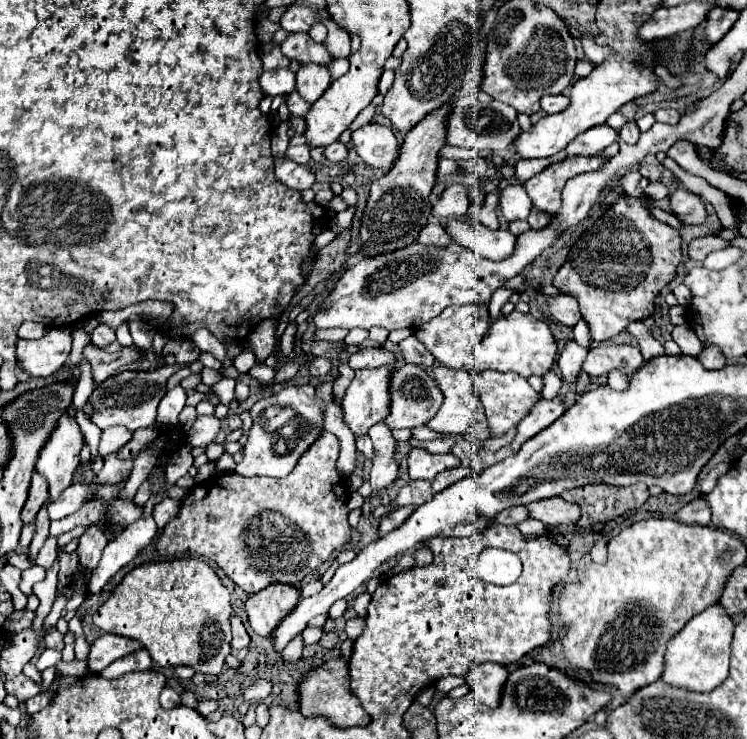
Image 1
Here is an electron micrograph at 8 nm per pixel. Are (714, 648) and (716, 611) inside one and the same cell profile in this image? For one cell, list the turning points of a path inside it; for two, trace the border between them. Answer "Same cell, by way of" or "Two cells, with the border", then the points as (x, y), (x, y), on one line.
Same cell, by way of (716, 642)

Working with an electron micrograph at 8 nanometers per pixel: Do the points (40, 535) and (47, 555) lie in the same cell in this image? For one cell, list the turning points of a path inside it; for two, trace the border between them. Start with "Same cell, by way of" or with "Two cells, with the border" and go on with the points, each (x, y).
Two cells, with the border (34, 562), (37, 558), (37, 555), (39, 554), (39, 551), (43, 548), (45, 541), (50, 536)

